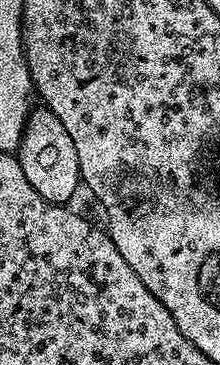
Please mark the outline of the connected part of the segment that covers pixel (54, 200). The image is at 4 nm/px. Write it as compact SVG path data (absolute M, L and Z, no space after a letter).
M38 106L31 111L16 155L20 170L24 170L24 178L28 178L32 190L36 190L40 198L44 198L48 204L66 206L71 203L69 200L77 194L82 184L80 162L76 158L76 146L72 146L72 137L52 110Z

